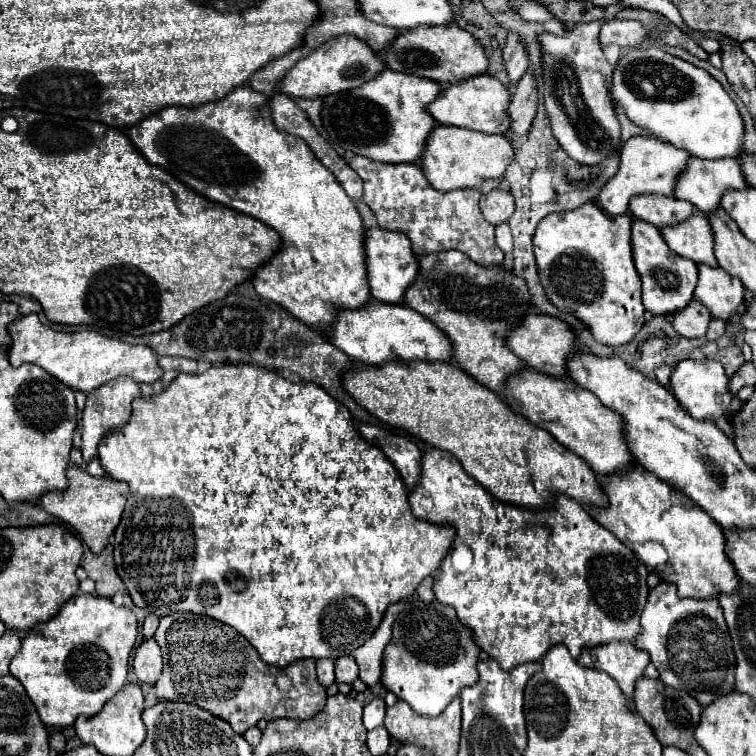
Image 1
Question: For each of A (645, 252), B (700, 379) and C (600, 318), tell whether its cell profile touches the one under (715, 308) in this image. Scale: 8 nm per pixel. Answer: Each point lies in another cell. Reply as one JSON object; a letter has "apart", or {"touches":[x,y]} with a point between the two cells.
{"A":{"touches":[697,281]},"B":"apart","C":"apart"}

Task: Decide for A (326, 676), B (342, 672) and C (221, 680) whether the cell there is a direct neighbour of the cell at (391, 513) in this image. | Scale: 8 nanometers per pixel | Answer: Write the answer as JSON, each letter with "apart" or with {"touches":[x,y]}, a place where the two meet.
{"A":{"touches":[326,657]},"B":{"touches":[343,656]},"C":{"touches":[229,626]}}

